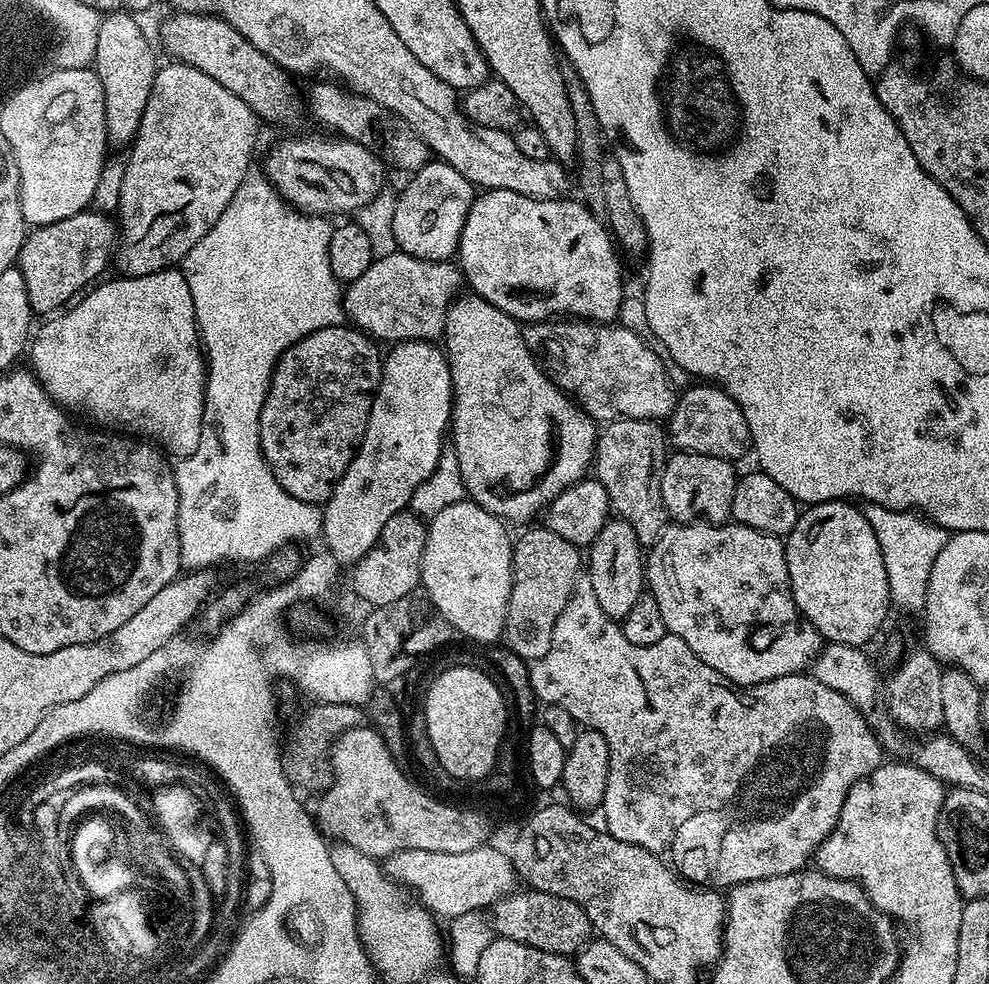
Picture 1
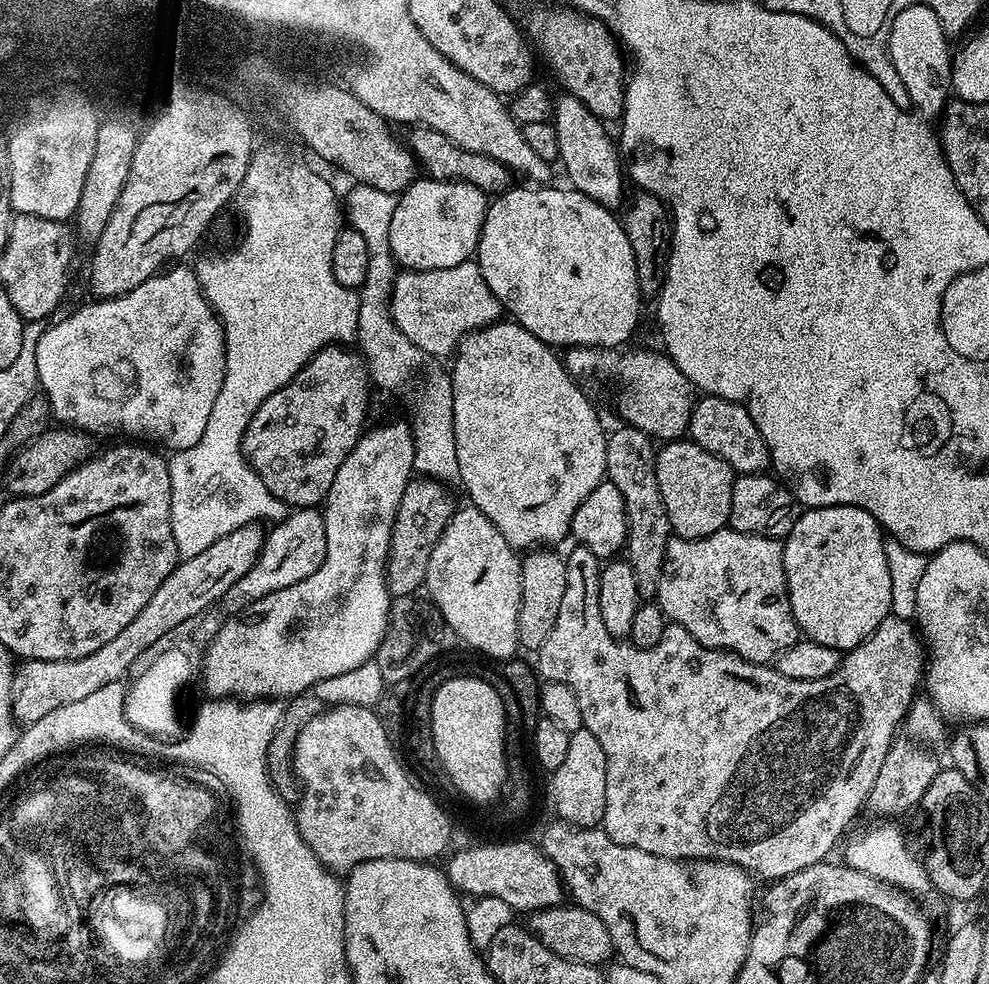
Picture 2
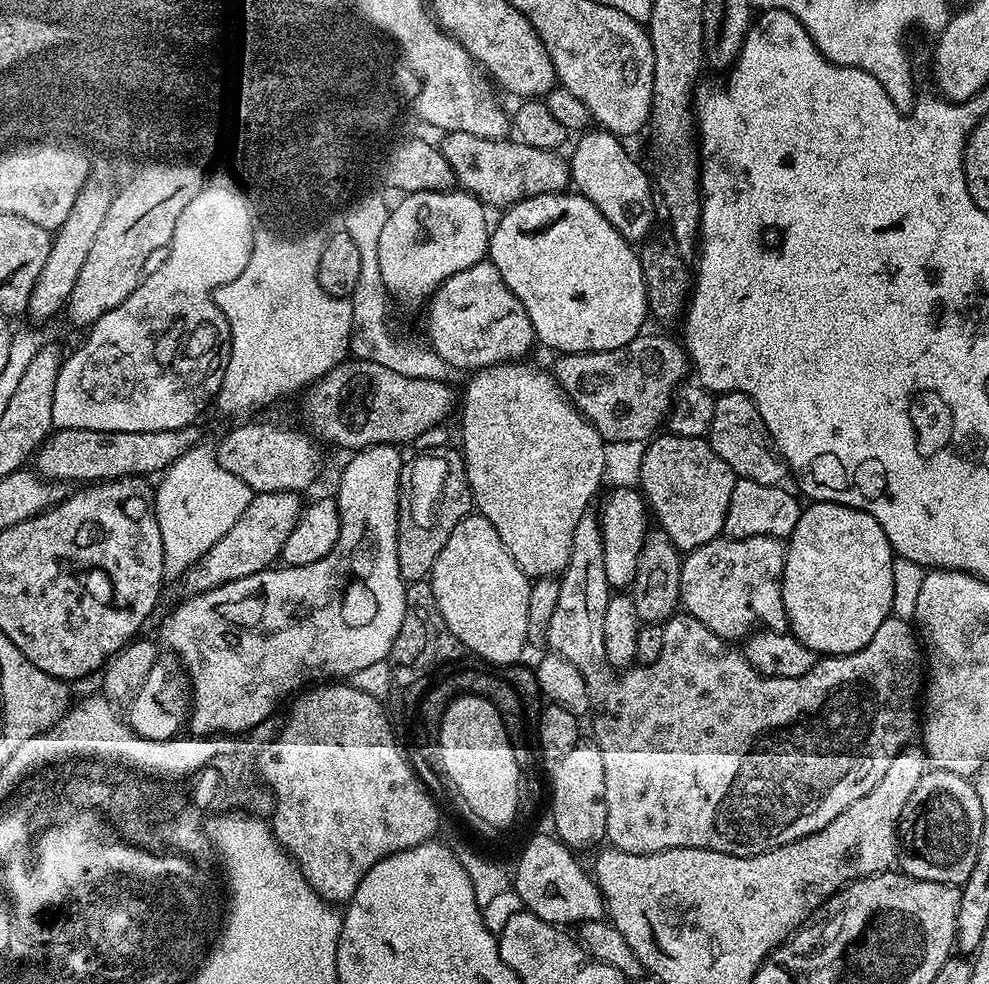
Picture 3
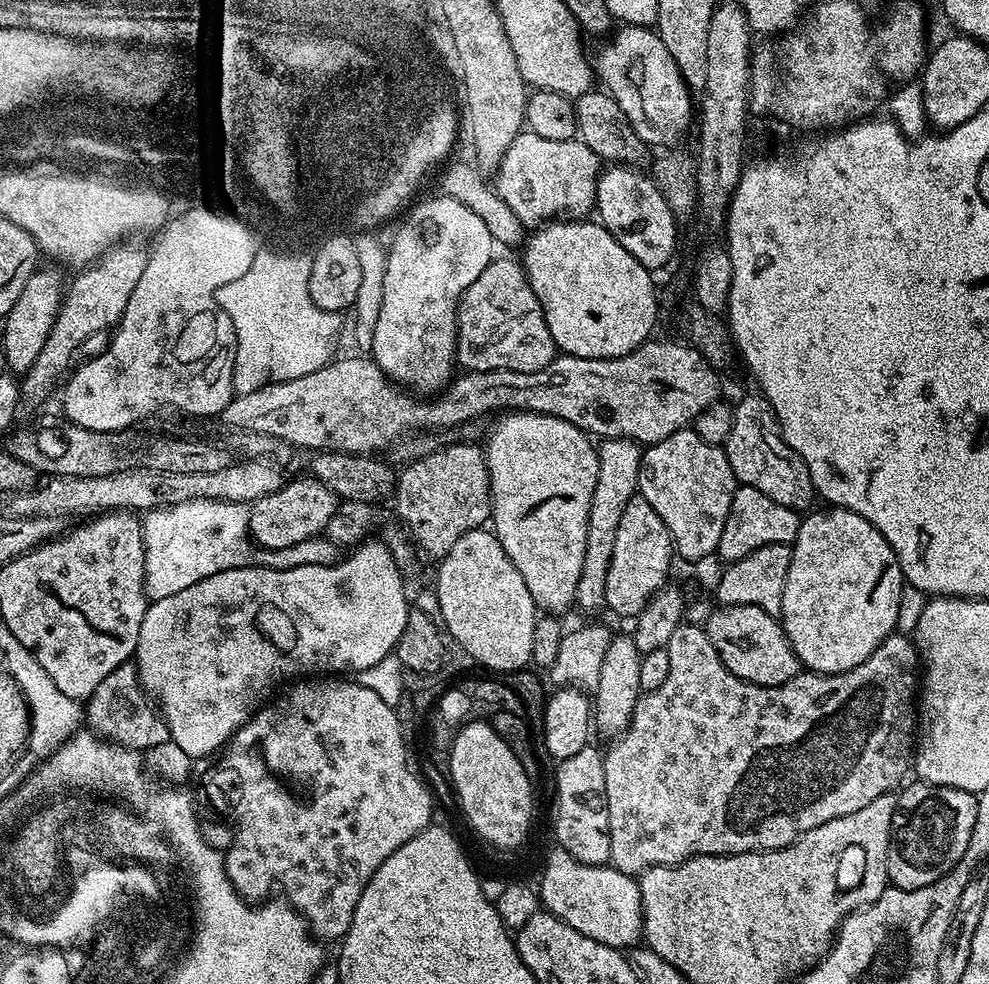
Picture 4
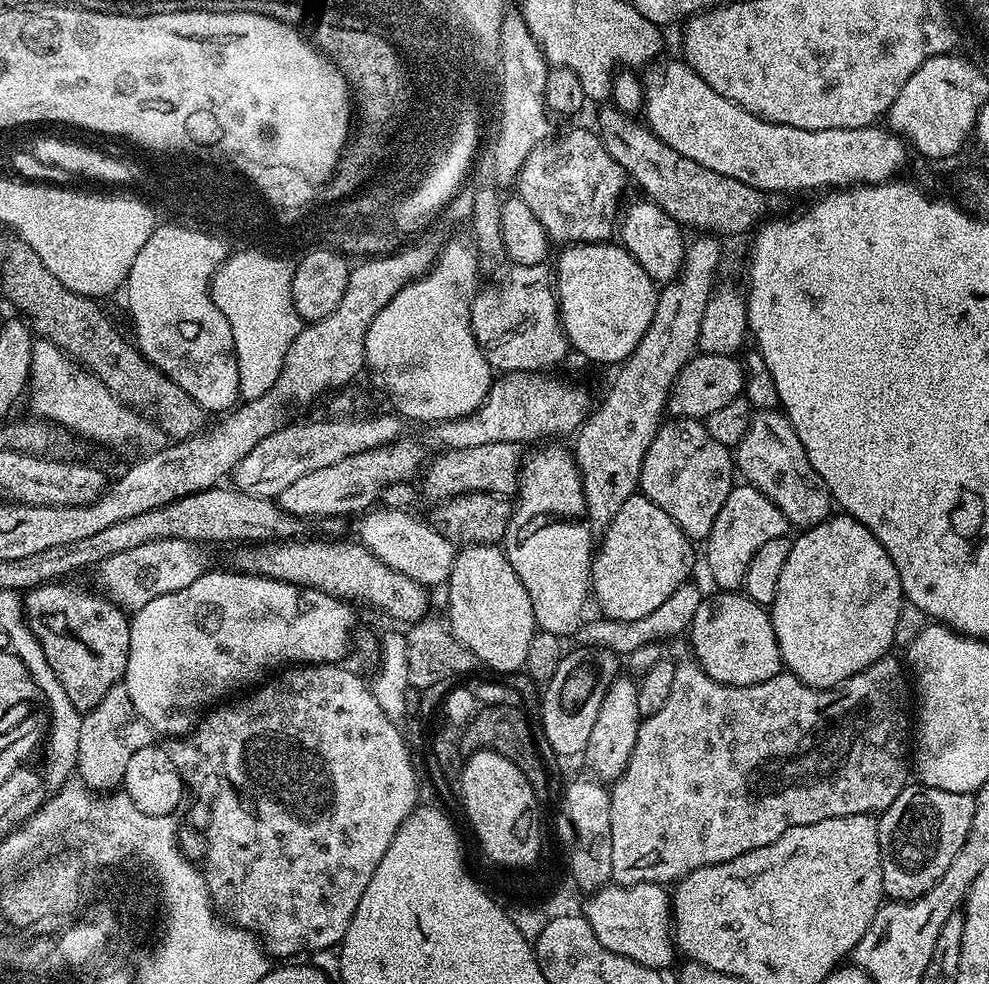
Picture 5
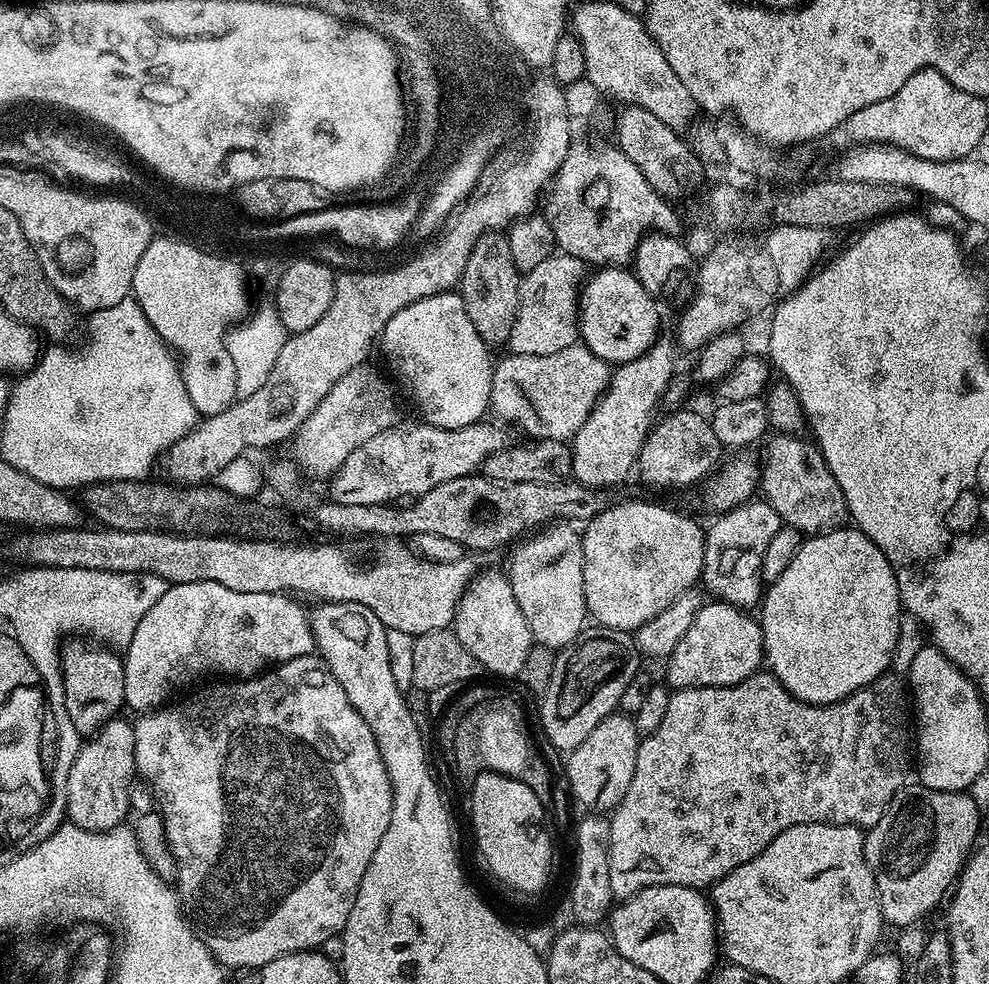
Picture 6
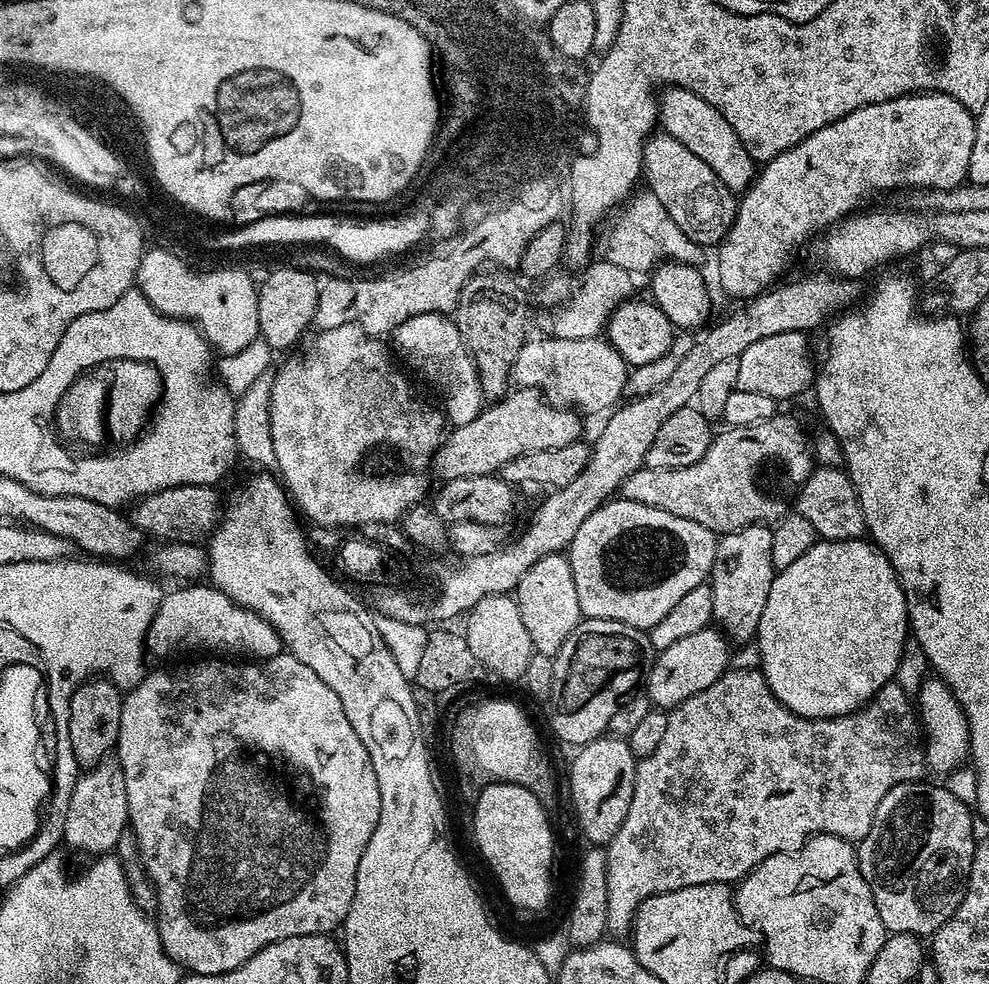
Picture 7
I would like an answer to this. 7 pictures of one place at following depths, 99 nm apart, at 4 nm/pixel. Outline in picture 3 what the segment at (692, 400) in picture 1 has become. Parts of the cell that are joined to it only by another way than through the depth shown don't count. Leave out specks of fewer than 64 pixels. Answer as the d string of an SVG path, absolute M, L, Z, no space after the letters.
M725 392L716 396L714 418L710 422L706 439L714 454L726 462L741 480L753 480L763 484L779 485L786 476L786 468L781 457L774 451L770 443L768 427L762 422L762 414L758 414L758 406L744 392Z

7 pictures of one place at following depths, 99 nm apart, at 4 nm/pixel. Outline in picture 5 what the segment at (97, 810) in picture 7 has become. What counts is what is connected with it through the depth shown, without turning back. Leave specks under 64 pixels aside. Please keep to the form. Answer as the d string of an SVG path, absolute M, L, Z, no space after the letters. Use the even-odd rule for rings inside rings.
M123 682L110 686L106 690L106 698L98 702L86 713L80 721L78 734L78 762L76 772L85 788L101 790L119 789L126 773L129 759L136 750L151 745L154 733L149 724L134 710L134 702L130 702L130 694L126 694ZM81 776L81 777L80 777Z

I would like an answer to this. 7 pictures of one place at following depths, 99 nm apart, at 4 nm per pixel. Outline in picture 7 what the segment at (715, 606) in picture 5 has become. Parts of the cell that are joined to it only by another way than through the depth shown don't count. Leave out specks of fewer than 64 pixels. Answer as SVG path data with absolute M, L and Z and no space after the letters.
M709 626L698 630L698 634L689 634L674 642L674 646L666 646L653 659L652 667L646 677L646 695L653 705L660 710L671 710L678 707L686 698L694 698L694 694L702 694L706 686L714 686L718 678L730 667L728 661L730 641L723 631Z

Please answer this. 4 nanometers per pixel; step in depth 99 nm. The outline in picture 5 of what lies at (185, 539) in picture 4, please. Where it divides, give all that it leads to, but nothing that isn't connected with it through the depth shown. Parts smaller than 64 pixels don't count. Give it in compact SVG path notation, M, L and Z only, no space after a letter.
M151 540L148 544L134 546L129 552L114 554L95 569L99 591L125 612L135 614L146 602L154 602L154 598L162 598L162 594L174 590L186 590L190 582L204 575L206 565L200 561L196 548L199 547L190 540Z

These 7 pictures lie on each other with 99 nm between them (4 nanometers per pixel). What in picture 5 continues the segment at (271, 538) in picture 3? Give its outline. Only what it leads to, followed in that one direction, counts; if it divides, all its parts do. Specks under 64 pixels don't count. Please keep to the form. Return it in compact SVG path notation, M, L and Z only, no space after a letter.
M401 438L394 444L383 444L374 450L342 458L342 462L334 462L334 466L322 466L322 470L302 474L294 486L286 486L286 490L282 490L278 503L291 516L301 518L347 517L348 512L360 514L371 509L381 499L384 488L392 483L415 481L421 475L423 460L423 446L416 440Z

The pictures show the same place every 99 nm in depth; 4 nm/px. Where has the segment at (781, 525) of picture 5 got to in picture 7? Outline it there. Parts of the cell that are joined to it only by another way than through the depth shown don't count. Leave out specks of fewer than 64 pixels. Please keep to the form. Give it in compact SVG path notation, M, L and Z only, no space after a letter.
M751 524L733 532L725 532L716 541L716 553L710 573L713 621L722 629L729 641L740 644L755 641L758 622L766 597L770 594L774 569L772 566L772 528L763 524Z

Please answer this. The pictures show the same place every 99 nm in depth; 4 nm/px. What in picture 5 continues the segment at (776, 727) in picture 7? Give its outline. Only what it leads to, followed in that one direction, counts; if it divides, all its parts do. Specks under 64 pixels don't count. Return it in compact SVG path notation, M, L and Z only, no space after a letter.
M892 654L883 656L878 662L866 666L866 670L854 674L849 680L843 680L834 688L812 688L787 670L754 686L726 686L707 676L695 659L681 659L674 670L674 687L670 690L670 698L666 698L658 714L641 719L634 754L630 756L624 773L610 788L612 880L618 884L668 886L699 868L730 862L750 850L770 846L770 842L794 826L806 826L810 822L822 822L822 818L838 818L850 814L879 814L888 809L890 802L902 794L910 780L910 680L905 665L901 661L900 665L894 657Z

